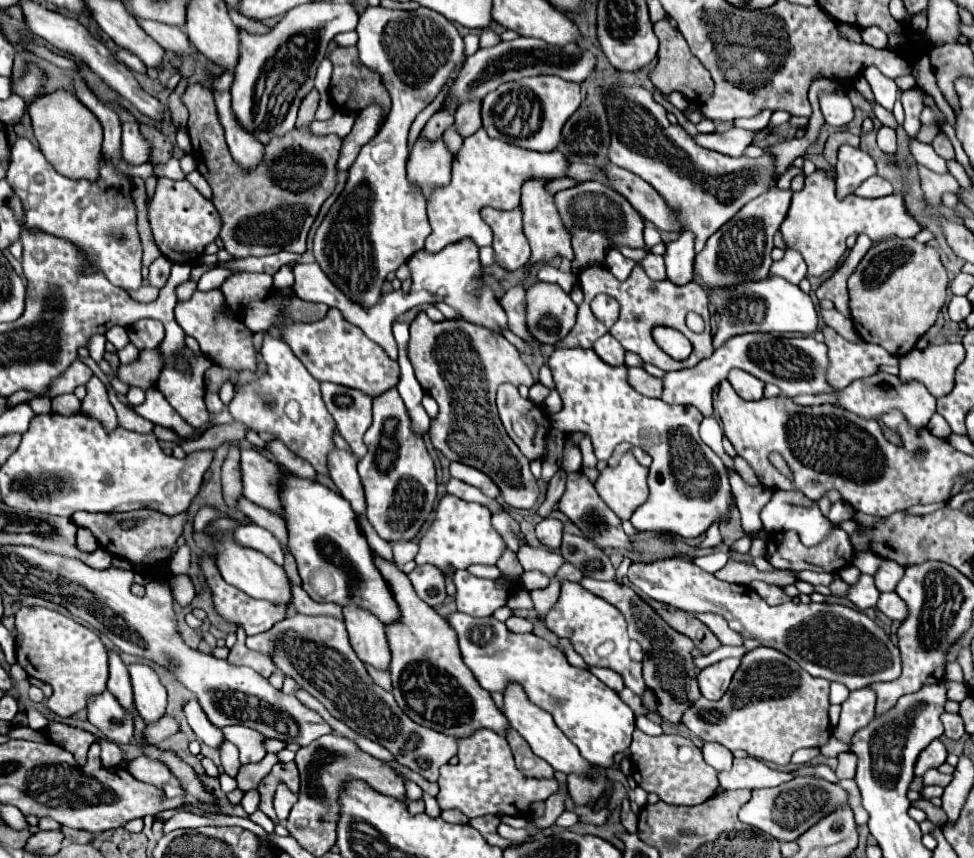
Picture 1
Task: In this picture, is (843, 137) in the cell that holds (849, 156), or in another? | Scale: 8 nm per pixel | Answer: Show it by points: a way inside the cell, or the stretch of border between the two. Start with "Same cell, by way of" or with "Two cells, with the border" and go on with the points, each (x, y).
Two cells, with the border (836, 165), (838, 151), (842, 145), (848, 144), (859, 148)

